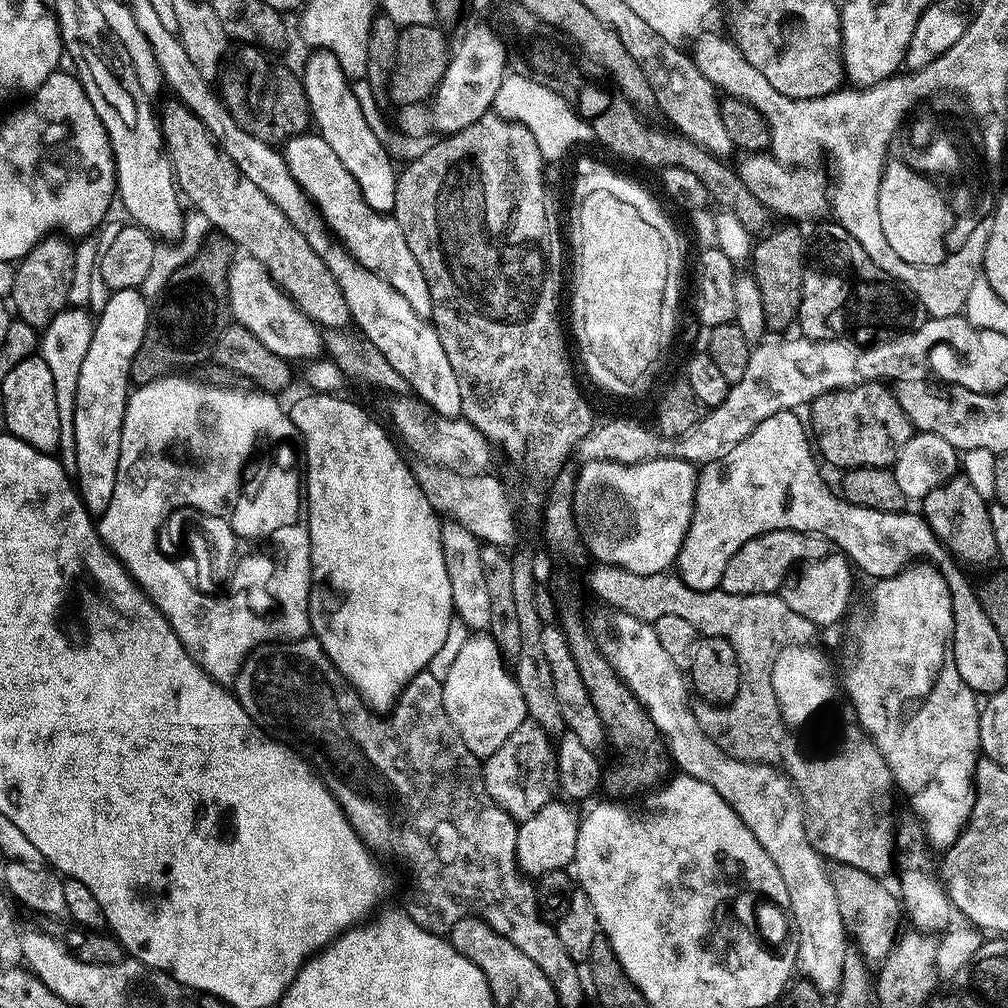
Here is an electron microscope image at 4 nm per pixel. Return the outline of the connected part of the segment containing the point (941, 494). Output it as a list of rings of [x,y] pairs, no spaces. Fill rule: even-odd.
[[[957,474],[942,486],[930,490],[930,494],[926,494],[922,501],[924,521],[928,523],[936,539],[951,555],[953,552],[958,559],[965,560],[968,564],[988,564],[997,559],[994,526],[988,509],[989,505],[982,494],[978,494],[978,490],[970,486],[963,474]]]

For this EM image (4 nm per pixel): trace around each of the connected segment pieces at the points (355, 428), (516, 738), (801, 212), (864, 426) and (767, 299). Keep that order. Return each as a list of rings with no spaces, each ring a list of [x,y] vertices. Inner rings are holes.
[[[313,391],[312,396],[300,396],[296,401],[293,402],[292,408],[290,407],[290,415],[292,418],[293,428],[297,428],[304,437],[304,458],[306,461],[306,515],[308,518],[308,537],[310,538],[310,558],[312,559],[312,589],[308,592],[308,623],[310,625],[311,635],[316,639],[317,642],[322,646],[325,656],[328,657],[328,662],[337,669],[344,677],[344,679],[356,689],[356,693],[359,694],[361,700],[372,709],[373,713],[384,714],[387,708],[392,708],[396,704],[396,699],[399,696],[405,695],[406,689],[410,681],[415,678],[419,672],[425,671],[430,663],[431,658],[434,657],[434,652],[441,649],[442,642],[446,639],[446,632],[450,627],[450,622],[454,617],[454,609],[451,598],[450,578],[448,577],[446,570],[446,561],[443,557],[442,542],[440,541],[440,528],[441,528],[441,517],[438,515],[435,508],[430,506],[430,502],[426,498],[426,494],[422,494],[422,486],[418,486],[416,481],[416,475],[412,473],[409,461],[404,461],[400,457],[401,449],[395,448],[392,445],[393,437],[387,436],[384,433],[384,428],[367,412],[364,408],[359,408],[352,400],[343,400],[343,395],[333,394],[331,392],[318,392]]]
[[[525,718],[522,726],[518,726],[518,730],[514,730],[514,734],[510,734],[510,738],[506,738],[506,742],[502,742],[502,746],[498,746],[498,750],[494,750],[494,754],[483,761],[482,767],[484,785],[490,798],[494,798],[496,805],[517,822],[523,822],[534,814],[538,814],[538,810],[542,810],[542,806],[546,806],[554,799],[554,793],[558,788],[556,748],[553,737],[549,736],[548,732],[531,718]]]
[[[765,151],[745,156],[747,157],[738,166],[740,178],[769,211],[778,212],[788,220],[806,220],[806,212],[815,217],[823,209],[824,211],[827,209],[830,178],[825,169],[823,171],[809,165],[783,164]],[[820,182],[824,185],[820,186]]]
[[[884,382],[863,383],[854,388],[842,388],[842,389],[838,389],[834,392],[824,393],[820,397],[816,398],[813,402],[811,402],[810,410],[812,410],[812,428],[814,431],[816,431],[816,444],[817,445],[815,444],[815,447],[818,449],[818,452],[819,452],[818,447],[820,447],[821,454],[824,455],[825,458],[828,459],[829,462],[832,463],[834,467],[840,468],[839,470],[847,470],[849,468],[888,468],[889,466],[896,463],[896,459],[898,458],[898,450],[902,450],[902,446],[906,446],[906,442],[909,440],[909,438],[912,437],[912,435],[914,435],[914,425],[912,423],[912,420],[908,416],[907,410],[905,410],[905,408],[903,408],[900,405],[899,395],[897,395],[897,393],[895,391],[892,393],[891,390],[888,388],[891,388],[891,387],[889,387],[889,385]]]
[[[785,223],[785,228],[776,228],[769,236],[755,241],[750,257],[751,273],[761,288],[761,298],[765,308],[767,327],[784,328],[797,319],[802,298],[802,282],[806,267],[806,239],[795,228],[795,223]]]

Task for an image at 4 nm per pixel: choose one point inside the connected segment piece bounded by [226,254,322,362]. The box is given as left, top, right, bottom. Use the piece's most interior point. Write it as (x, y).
(256, 302)

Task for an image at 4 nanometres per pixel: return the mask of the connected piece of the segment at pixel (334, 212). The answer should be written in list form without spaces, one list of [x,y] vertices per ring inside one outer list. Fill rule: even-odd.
[[[318,134],[288,137],[283,141],[282,155],[290,174],[314,201],[323,221],[330,228],[332,226],[331,231],[339,237],[343,247],[365,268],[384,277],[390,286],[394,286],[394,290],[398,290],[398,294],[410,302],[410,306],[414,306],[420,316],[431,317],[432,299],[422,266],[418,266],[418,258],[414,258],[414,253],[410,251],[406,234],[402,226],[398,226],[395,215],[375,212],[364,201],[364,195],[358,190],[358,182],[354,182],[342,158],[338,158],[338,154],[334,154],[334,150],[330,150],[328,143]]]

